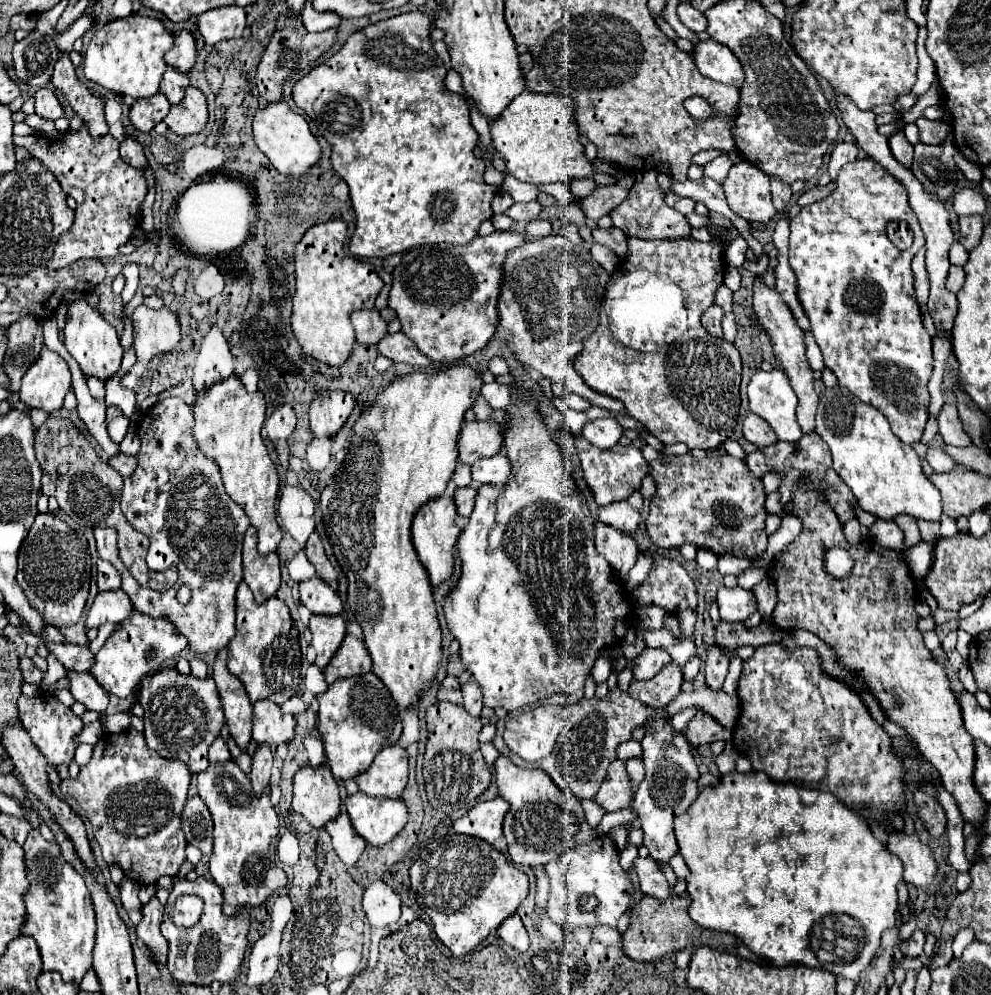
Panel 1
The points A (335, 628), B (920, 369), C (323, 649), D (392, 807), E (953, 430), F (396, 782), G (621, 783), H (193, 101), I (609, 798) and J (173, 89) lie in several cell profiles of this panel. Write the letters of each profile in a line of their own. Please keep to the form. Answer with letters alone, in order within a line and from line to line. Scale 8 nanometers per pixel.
A C
B
D
E
F
G I
H
J

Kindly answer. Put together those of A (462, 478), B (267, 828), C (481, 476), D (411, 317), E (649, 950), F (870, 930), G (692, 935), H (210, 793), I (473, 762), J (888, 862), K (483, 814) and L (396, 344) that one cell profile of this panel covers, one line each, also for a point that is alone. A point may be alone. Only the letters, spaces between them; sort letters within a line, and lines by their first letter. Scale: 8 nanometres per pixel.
A
B H
C
D
E G
F J
I
K
L

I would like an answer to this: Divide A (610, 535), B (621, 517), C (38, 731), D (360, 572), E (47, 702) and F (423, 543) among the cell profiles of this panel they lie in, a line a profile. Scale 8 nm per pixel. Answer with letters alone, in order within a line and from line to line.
A
B
C E
D
F

